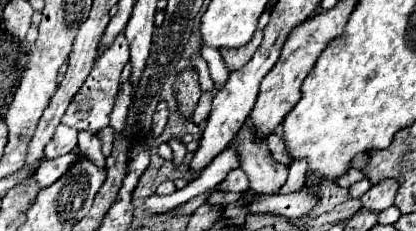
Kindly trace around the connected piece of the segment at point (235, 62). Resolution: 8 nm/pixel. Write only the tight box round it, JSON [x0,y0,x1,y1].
[221,29,263,73]

